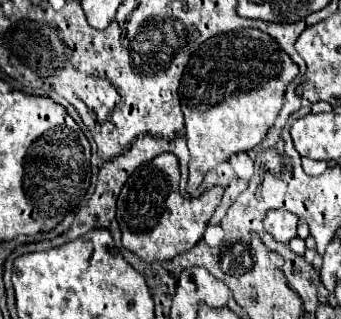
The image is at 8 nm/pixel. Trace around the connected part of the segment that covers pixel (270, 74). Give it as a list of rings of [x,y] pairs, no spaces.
[[[260,29],[222,33],[194,51],[180,81],[180,101],[190,149],[188,193],[198,189],[212,167],[262,143],[282,109],[286,87],[296,75],[298,65],[280,49],[274,37]]]

